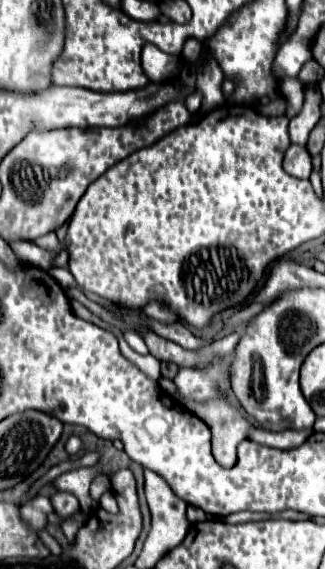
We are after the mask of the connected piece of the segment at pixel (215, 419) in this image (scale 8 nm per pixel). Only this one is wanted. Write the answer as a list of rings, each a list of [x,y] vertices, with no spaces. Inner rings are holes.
[[[206,401],[206,403],[188,403],[186,409],[190,409],[198,419],[202,419],[210,429],[212,429],[212,452],[215,460],[225,468],[231,468],[236,463],[236,445],[244,439],[248,439],[248,429],[252,427],[240,411],[230,407],[228,403],[222,401]]]

